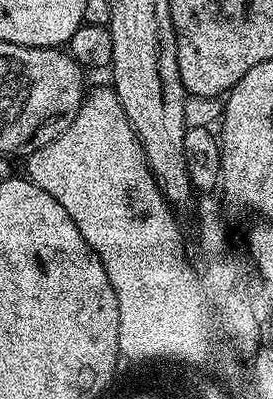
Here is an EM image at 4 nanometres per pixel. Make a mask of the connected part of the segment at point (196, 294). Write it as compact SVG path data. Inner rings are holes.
M113 86L98 87L91 95L89 92L70 128L56 141L30 151L25 159L25 174L30 182L44 189L48 197L60 201L76 229L80 229L80 237L84 237L96 257L100 257L104 273L108 273L108 281L112 281L112 289L116 289L116 305L120 305L120 351L125 358L127 355L128 360L134 361L140 355L199 354L210 335L226 335L226 339L234 339L238 347L250 347L250 331L254 331L254 327L250 327L246 307L242 307L242 303L230 303L230 307L210 303L206 291L202 291L202 283L198 283L194 271L186 267L186 259L182 259L182 239L178 239L178 227L174 227L179 216L158 188L138 134L132 129Z

